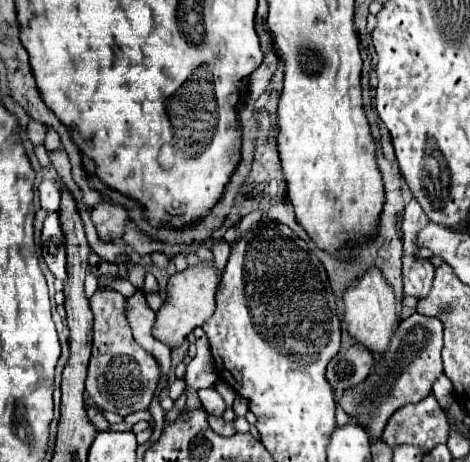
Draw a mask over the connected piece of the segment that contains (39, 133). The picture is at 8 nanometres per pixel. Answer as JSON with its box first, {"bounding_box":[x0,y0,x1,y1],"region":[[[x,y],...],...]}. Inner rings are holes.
{"bounding_box":[28,121,46,145],"region":[[[30,121],[28,123],[28,137],[34,145],[44,145],[46,139],[46,125],[38,123],[38,121]]]}

